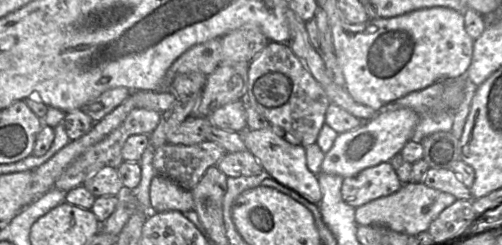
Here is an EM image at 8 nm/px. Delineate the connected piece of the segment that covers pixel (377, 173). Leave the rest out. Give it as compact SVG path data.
M384 162L366 168L355 176L344 178L341 195L344 202L358 208L396 193L403 185L391 163Z

